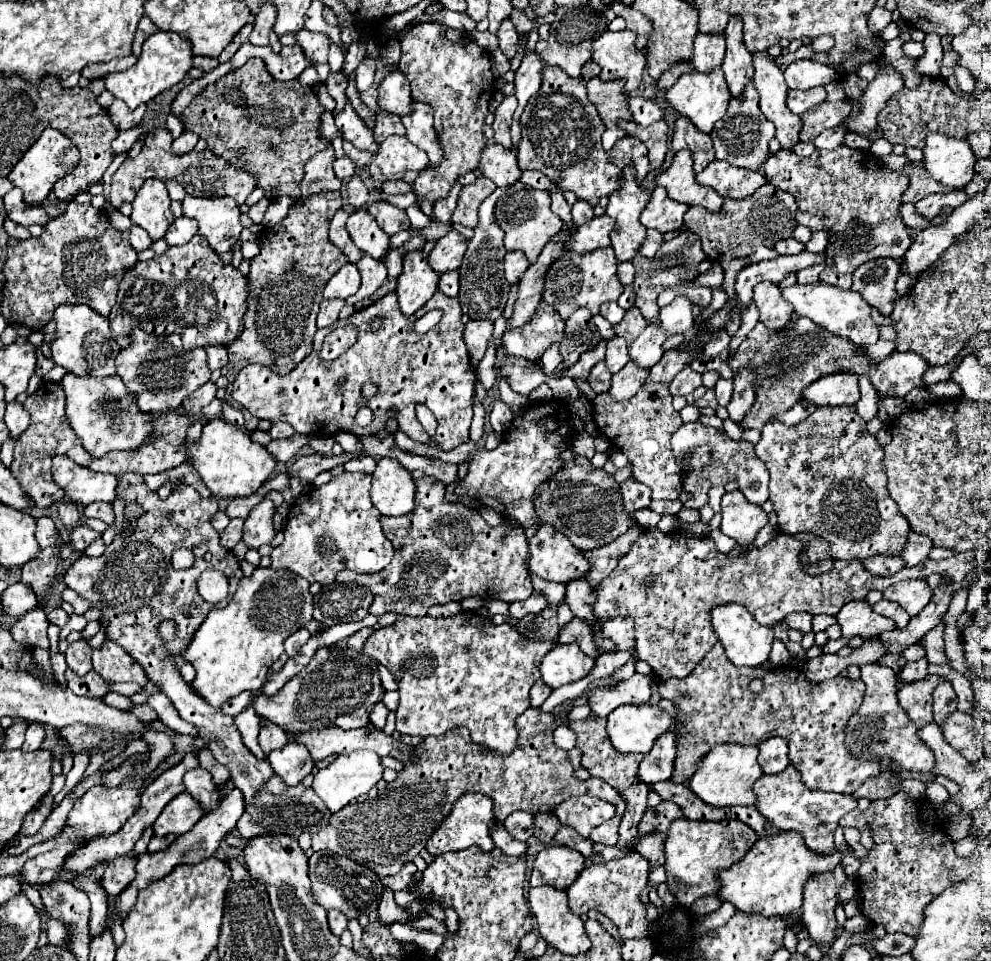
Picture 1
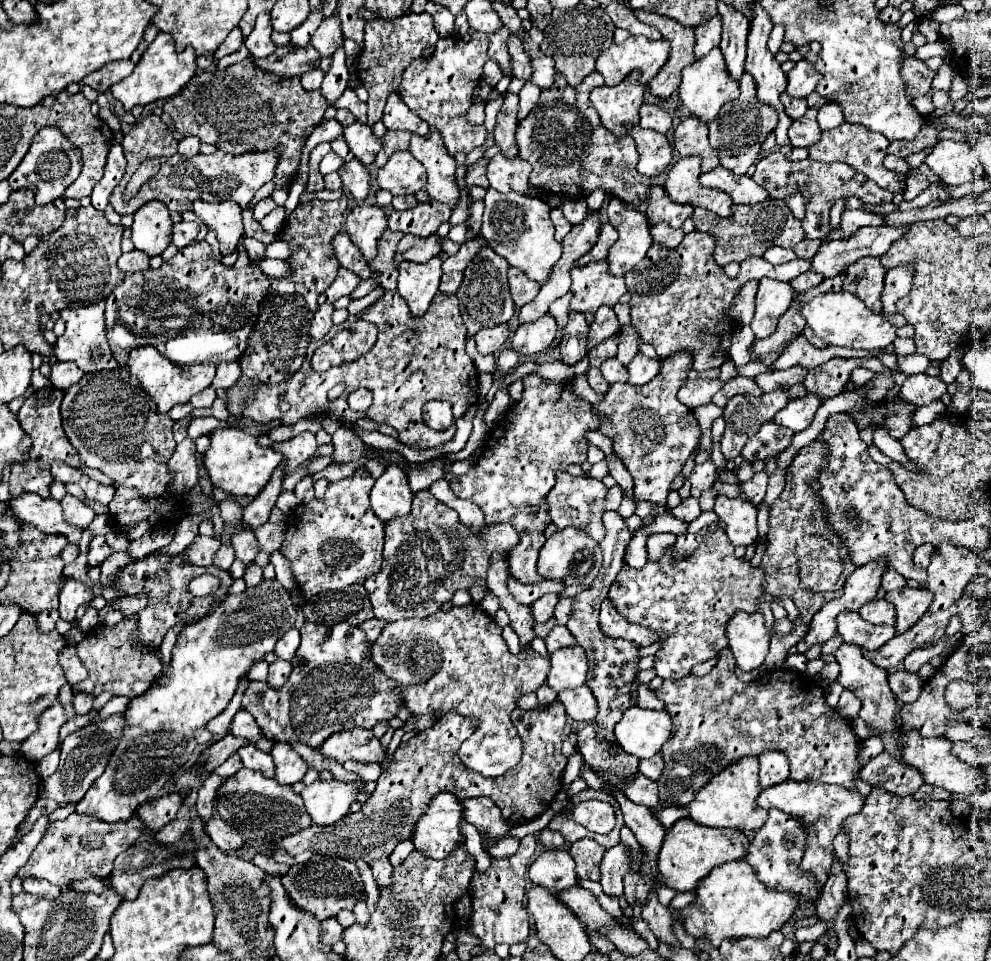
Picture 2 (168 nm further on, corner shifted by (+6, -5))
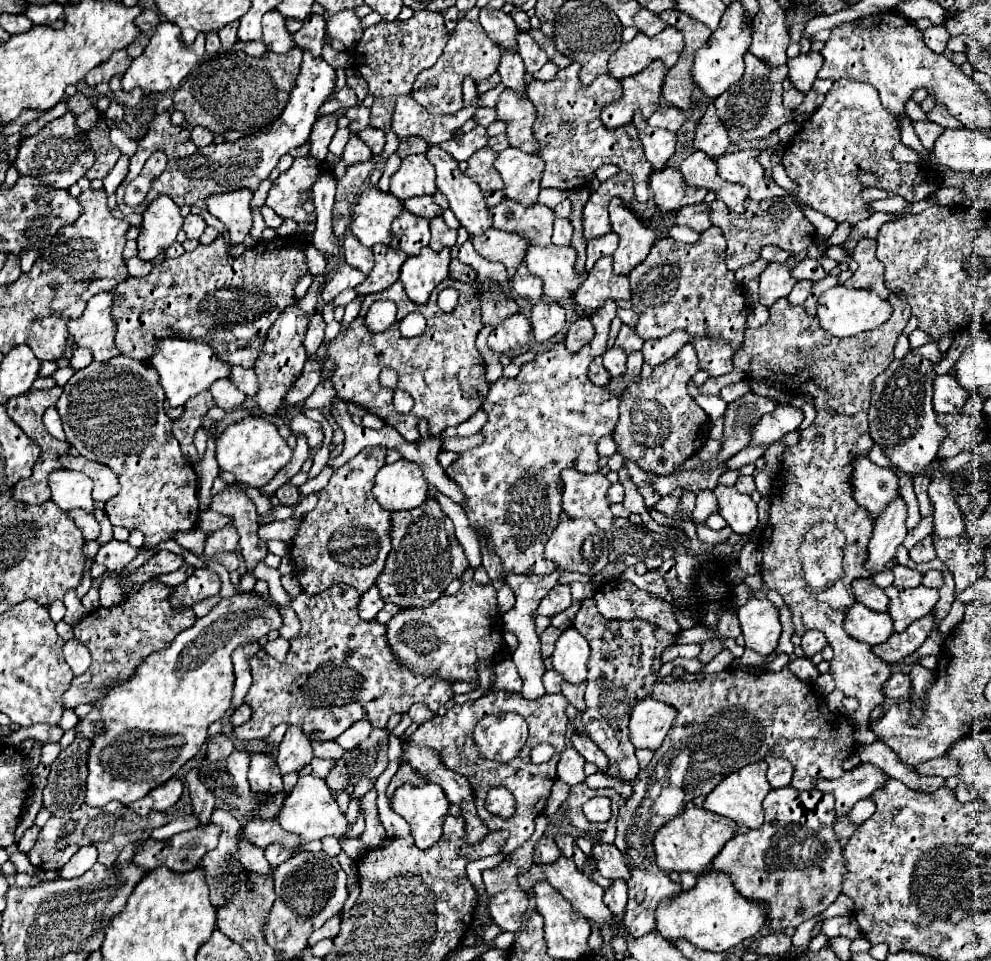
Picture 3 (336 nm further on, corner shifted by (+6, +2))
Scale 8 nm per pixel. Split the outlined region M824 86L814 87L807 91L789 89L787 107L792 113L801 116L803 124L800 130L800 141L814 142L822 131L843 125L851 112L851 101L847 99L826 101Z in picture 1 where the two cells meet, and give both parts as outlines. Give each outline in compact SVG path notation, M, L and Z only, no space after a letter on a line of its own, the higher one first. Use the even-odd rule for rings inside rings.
M824 86L814 87L807 91L789 89L787 92L787 107L792 113L801 116L809 111L810 107L818 106L825 101Z
M848 98L829 102L825 100L818 106L810 107L809 111L801 115L803 124L800 130L800 141L814 142L822 131L843 125L850 112L851 101Z

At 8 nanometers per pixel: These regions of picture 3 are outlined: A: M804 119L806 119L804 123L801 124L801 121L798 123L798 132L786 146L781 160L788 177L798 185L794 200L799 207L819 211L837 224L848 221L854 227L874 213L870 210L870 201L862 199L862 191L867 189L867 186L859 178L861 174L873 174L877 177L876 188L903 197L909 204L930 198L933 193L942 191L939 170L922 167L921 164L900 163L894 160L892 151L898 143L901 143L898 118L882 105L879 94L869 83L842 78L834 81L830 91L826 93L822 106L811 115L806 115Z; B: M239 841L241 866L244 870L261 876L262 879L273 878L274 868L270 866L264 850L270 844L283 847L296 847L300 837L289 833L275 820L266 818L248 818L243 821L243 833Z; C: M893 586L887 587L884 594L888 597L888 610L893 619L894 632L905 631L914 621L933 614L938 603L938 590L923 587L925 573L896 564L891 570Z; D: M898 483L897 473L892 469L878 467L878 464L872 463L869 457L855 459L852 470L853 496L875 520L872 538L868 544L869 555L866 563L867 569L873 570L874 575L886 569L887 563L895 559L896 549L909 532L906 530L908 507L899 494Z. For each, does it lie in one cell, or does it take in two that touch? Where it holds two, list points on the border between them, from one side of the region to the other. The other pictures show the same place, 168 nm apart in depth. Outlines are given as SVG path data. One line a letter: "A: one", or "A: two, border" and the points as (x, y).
A: one
B: two, border (242, 838), (253, 844), (263, 850)
C: two, border (921, 584), (913, 587), (893, 586)
D: two, border (899, 495), (886, 506), (874, 519)

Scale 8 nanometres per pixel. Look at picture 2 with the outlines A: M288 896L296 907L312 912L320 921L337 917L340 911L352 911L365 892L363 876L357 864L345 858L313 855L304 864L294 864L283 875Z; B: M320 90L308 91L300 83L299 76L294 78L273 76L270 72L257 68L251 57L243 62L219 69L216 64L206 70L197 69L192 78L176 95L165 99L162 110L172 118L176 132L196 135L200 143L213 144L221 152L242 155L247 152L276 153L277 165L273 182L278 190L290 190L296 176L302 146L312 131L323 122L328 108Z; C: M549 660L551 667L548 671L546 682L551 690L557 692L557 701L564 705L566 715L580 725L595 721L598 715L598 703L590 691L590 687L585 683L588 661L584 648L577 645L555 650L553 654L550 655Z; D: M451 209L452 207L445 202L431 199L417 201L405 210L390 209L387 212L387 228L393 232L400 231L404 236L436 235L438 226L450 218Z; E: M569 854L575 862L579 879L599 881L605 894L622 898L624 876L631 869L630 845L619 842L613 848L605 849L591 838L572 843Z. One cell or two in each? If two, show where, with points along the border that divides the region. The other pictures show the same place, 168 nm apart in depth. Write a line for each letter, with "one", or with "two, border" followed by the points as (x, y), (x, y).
A: one
B: one
C: two, border (585, 683), (571, 688), (564, 688), (557, 693)
D: one
E: two, border (606, 849), (599, 863), (599, 881)

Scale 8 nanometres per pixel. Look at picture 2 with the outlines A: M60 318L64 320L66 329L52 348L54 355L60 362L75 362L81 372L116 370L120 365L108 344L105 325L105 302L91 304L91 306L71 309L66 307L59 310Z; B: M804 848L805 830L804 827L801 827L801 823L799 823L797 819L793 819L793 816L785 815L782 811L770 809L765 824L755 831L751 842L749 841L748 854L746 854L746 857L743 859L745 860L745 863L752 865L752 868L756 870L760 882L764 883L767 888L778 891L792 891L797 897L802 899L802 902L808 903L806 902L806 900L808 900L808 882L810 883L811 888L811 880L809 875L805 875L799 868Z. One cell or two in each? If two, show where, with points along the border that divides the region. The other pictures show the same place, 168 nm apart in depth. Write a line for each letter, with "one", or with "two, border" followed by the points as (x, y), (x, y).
A: one
B: one

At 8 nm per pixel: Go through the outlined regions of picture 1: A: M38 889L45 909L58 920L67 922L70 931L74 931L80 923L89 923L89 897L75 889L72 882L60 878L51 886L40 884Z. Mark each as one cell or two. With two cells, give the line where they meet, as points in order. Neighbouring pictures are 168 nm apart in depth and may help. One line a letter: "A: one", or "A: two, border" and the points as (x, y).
A: one

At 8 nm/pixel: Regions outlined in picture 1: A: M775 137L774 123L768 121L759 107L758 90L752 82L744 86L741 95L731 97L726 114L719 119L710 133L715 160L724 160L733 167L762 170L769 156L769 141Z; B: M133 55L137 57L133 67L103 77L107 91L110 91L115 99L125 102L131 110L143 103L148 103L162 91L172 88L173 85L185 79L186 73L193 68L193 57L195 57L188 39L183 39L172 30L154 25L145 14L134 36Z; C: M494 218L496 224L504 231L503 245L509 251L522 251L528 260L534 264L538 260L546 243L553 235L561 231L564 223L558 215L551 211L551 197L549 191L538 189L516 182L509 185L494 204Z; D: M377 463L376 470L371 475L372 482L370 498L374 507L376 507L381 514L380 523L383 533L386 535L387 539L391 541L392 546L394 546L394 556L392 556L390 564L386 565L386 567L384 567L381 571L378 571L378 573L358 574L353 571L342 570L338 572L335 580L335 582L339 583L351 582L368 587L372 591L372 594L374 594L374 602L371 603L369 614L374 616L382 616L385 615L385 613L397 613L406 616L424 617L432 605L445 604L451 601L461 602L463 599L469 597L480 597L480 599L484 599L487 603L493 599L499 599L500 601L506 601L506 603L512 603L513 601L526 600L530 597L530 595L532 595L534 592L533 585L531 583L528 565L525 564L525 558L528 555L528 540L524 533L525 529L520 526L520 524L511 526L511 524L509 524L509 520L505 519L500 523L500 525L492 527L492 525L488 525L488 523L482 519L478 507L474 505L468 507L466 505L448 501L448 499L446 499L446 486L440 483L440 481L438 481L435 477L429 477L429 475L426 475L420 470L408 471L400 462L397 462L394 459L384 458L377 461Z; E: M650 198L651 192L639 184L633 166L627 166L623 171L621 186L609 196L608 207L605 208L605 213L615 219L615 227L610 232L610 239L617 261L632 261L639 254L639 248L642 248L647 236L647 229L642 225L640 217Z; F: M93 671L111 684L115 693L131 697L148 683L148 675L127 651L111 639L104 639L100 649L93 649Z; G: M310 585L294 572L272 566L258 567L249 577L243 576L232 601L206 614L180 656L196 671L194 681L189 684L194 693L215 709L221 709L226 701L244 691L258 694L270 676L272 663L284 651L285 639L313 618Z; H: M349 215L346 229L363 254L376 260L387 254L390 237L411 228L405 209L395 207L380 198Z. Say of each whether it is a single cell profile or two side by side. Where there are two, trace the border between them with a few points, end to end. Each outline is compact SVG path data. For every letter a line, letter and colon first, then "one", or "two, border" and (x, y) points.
A: one
B: two, border (160, 29), (154, 32), (142, 44), (141, 53), (137, 58)
C: one
D: two, border (411, 471), (411, 479), (415, 491), (413, 509), (406, 514), (381, 516)
E: one
F: two, border (111, 684), (116, 681), (131, 681), (141, 687)
G: one
H: two, border (367, 206), (367, 211), (375, 219), (378, 226), (390, 236)

